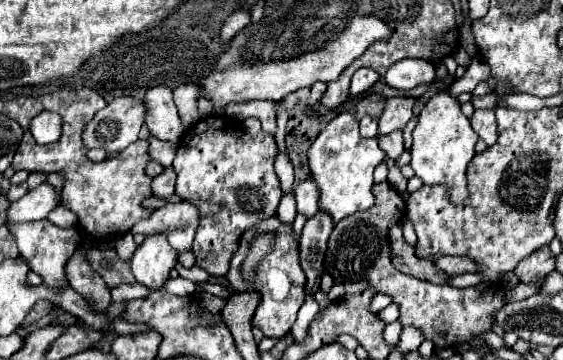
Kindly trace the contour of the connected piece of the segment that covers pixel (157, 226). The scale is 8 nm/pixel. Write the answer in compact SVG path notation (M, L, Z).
M180 201L180 203L168 203L162 209L156 209L152 213L152 217L148 219L140 219L134 227L132 233L142 233L146 237L160 235L166 233L166 239L170 243L170 247L176 253L184 253L192 249L192 241L194 241L194 233L196 233L196 225L198 225L198 213L196 207Z

